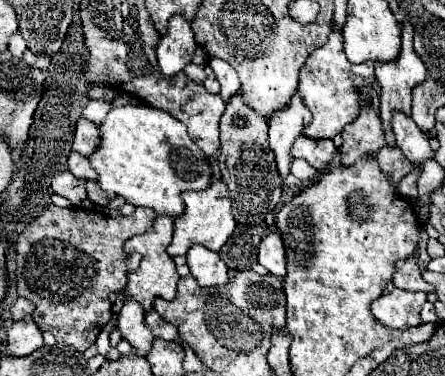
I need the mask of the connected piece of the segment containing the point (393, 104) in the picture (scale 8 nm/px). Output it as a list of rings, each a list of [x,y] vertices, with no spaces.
[[[411,22],[403,24],[401,52],[397,56],[397,62],[395,60],[393,62],[377,62],[375,76],[377,76],[377,82],[381,86],[379,100],[381,100],[381,120],[383,120],[383,130],[385,130],[385,142],[387,142],[387,146],[395,146],[395,138],[393,138],[393,130],[391,130],[393,110],[399,110],[399,112],[411,116],[411,90],[427,78],[425,64],[413,50],[413,26],[411,26]]]

